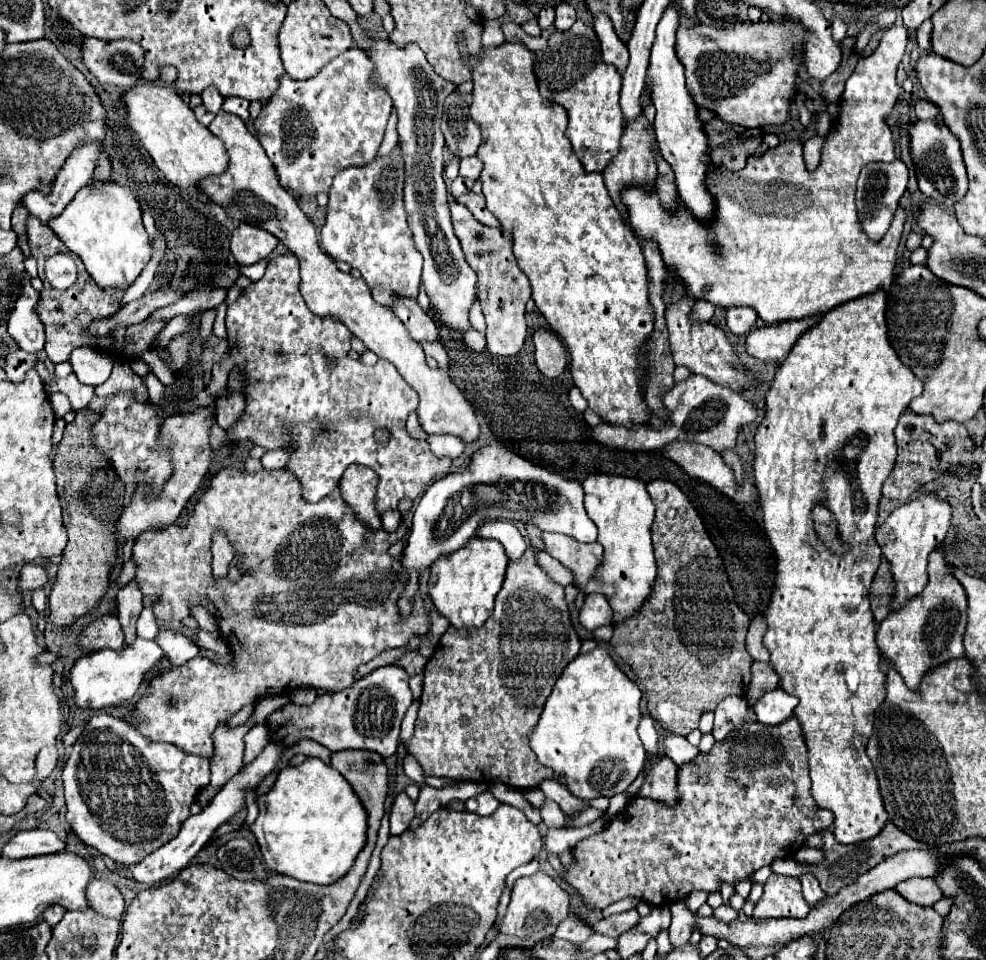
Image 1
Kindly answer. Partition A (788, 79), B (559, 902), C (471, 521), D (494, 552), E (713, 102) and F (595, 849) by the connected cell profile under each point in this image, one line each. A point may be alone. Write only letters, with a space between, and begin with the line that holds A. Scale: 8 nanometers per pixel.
A E
B
C
D
F

